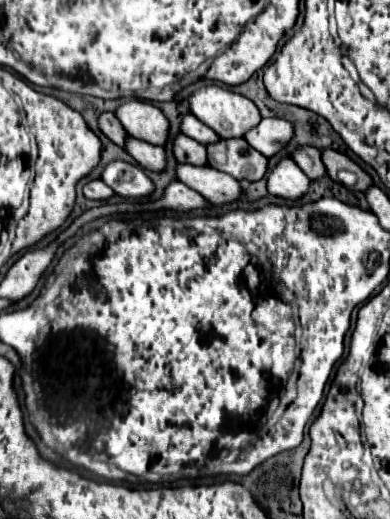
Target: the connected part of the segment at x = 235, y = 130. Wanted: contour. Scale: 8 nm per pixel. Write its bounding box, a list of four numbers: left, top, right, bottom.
[188,83,262,137]

